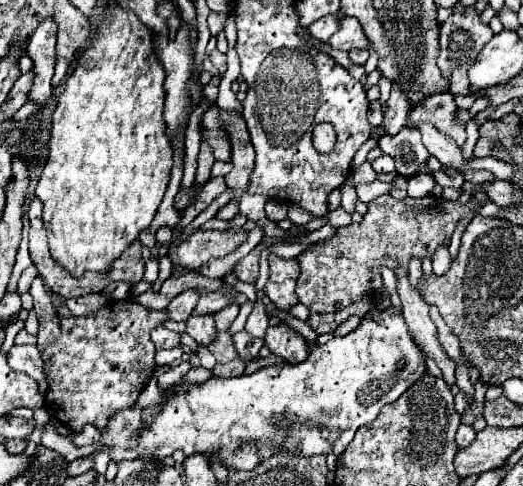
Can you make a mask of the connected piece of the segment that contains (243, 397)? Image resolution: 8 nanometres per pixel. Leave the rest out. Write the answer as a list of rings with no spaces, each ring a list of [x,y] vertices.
[[[389,307],[383,313],[369,313],[353,333],[345,337],[333,337],[327,345],[313,347],[309,357],[299,365],[285,363],[279,367],[263,367],[251,375],[241,375],[233,379],[213,377],[189,389],[177,389],[177,393],[165,403],[163,411],[155,417],[155,421],[151,425],[145,425],[143,433],[139,435],[141,411],[149,405],[161,403],[161,397],[167,393],[167,389],[159,389],[157,381],[151,379],[139,395],[137,403],[113,415],[105,431],[99,433],[99,429],[95,429],[93,425],[85,425],[81,433],[75,433],[73,443],[81,447],[99,441],[103,447],[113,447],[113,461],[137,459],[139,455],[162,460],[172,455],[173,451],[181,449],[187,457],[201,453],[209,461],[217,459],[225,469],[237,469],[235,463],[239,463],[241,469],[255,469],[255,465],[259,465],[263,459],[269,459],[281,449],[301,457],[329,453],[341,455],[345,447],[353,441],[355,431],[361,425],[371,423],[379,415],[383,405],[395,403],[399,395],[409,387],[409,383],[419,379],[425,371],[425,355],[413,343],[401,311]]]

